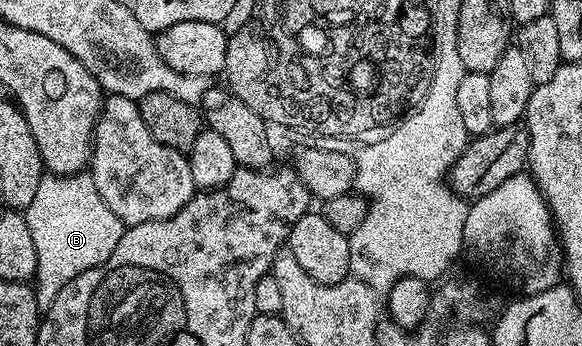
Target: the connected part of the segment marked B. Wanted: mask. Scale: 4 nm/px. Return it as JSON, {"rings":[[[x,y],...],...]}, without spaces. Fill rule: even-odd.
{"rings":[[[91,172],[72,173],[69,177],[45,175],[38,183],[38,192],[24,213],[34,241],[36,304],[46,307],[54,303],[58,291],[82,271],[90,271],[110,259],[118,239],[122,239],[125,224],[103,202]]]}

